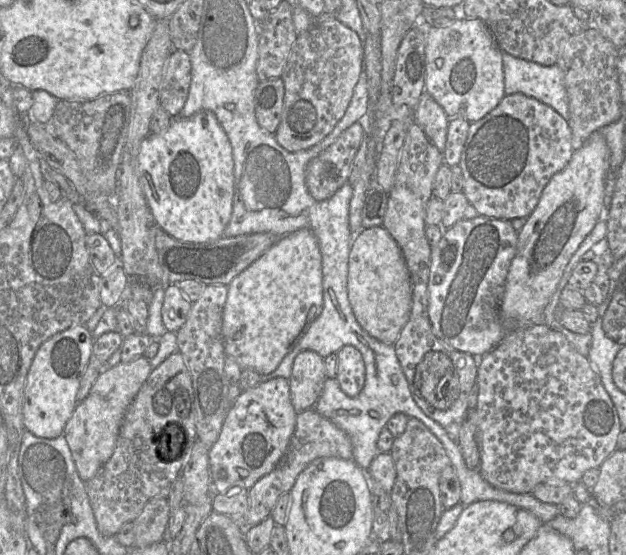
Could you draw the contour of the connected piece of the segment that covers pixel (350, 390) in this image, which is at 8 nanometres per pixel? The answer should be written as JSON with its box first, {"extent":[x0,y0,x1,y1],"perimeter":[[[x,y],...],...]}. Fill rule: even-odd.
{"extent":[336,345,365,397],"perimeter":[[[346,345],[337,353],[336,379],[342,391],[349,397],[356,397],[365,384],[365,363],[361,352],[352,345]]]}

